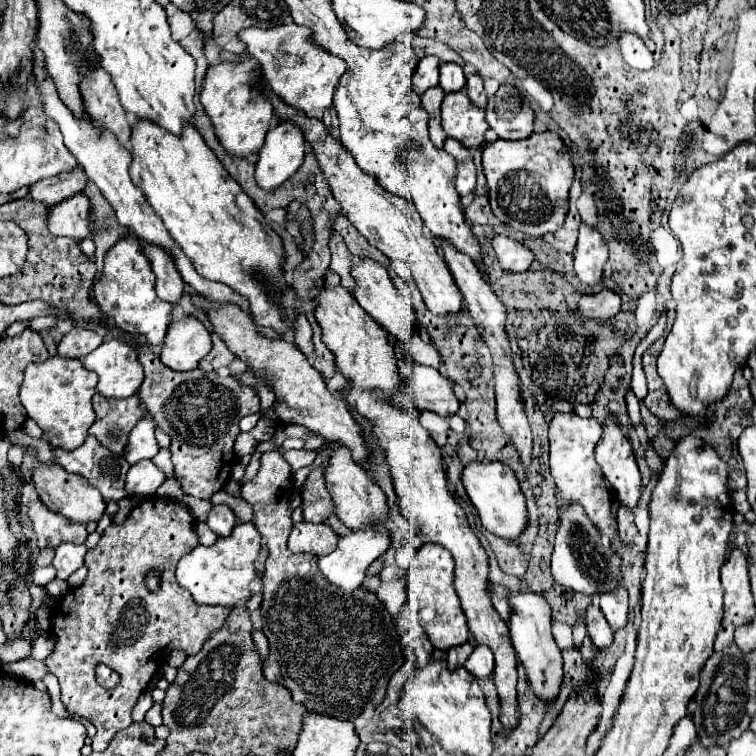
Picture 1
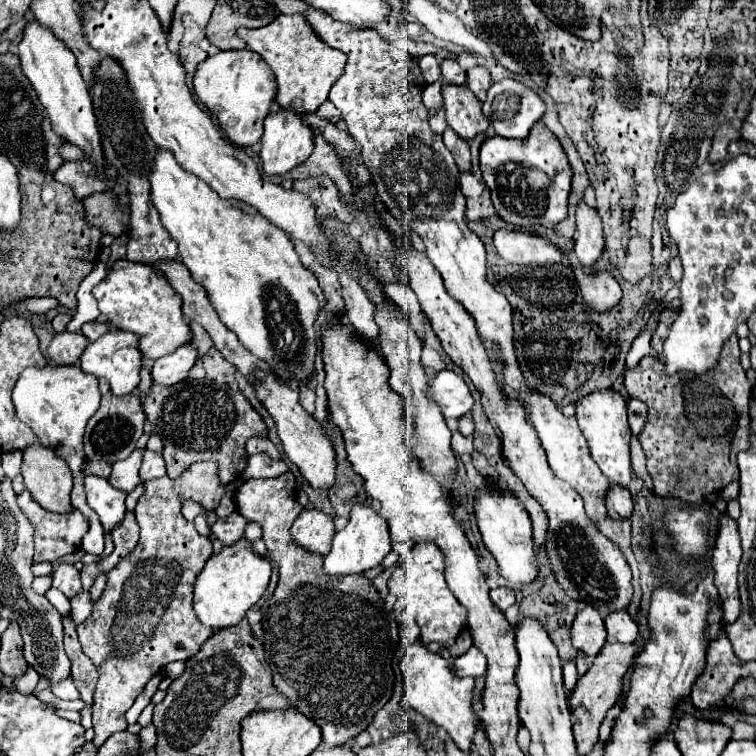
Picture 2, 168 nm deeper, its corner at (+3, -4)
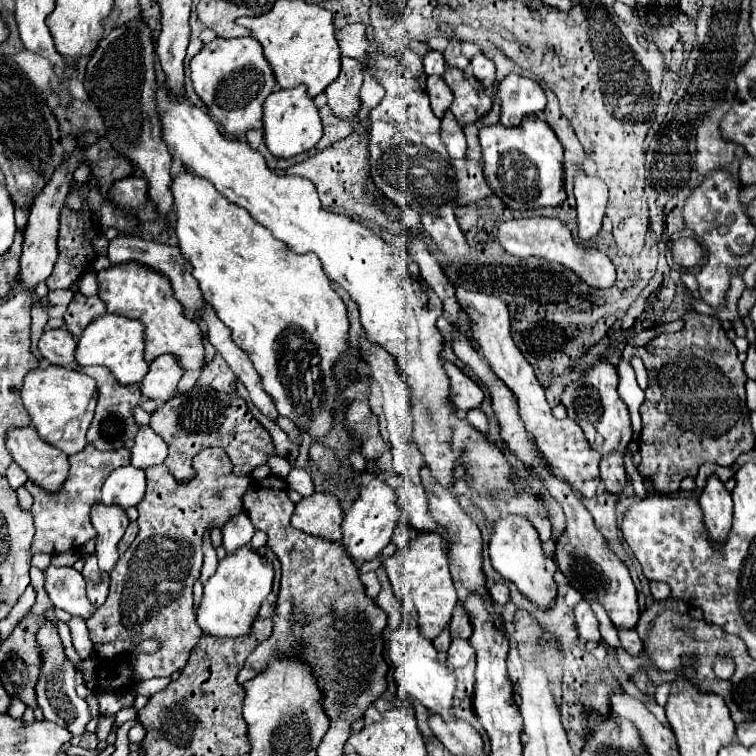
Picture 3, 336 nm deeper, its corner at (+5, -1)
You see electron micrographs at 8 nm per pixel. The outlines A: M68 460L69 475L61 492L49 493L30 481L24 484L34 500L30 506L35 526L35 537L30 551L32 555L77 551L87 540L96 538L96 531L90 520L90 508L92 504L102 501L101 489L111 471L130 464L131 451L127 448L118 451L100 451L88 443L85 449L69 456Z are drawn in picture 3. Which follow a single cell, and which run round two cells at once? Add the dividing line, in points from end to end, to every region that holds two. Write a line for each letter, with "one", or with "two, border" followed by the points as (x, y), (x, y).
A: one

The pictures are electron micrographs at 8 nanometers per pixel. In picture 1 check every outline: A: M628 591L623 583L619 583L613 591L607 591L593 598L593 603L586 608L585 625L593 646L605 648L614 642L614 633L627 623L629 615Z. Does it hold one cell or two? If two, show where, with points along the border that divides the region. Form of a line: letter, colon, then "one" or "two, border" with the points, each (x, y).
A: two, border (597, 596), (598, 606), (603, 617), (614, 631)

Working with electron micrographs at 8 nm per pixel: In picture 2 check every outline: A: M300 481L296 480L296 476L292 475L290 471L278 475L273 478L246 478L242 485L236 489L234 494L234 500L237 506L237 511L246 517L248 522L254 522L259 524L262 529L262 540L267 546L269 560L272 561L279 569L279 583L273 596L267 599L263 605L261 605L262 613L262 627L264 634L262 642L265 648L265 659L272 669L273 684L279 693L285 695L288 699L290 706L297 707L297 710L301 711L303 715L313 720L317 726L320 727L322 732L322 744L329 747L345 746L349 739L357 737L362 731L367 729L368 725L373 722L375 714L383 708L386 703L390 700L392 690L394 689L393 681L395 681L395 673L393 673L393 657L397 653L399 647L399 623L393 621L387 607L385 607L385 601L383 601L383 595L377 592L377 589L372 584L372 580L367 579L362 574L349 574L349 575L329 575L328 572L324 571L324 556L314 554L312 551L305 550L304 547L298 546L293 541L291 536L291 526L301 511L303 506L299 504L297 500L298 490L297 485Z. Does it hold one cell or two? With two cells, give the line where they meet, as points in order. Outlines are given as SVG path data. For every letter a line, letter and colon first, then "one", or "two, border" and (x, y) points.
A: one

